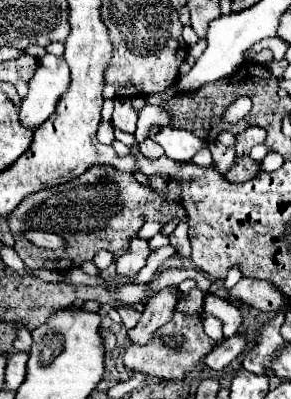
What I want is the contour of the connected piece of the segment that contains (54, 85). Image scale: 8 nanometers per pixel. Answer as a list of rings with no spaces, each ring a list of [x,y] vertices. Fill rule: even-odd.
[[[45,55],[39,59],[37,71],[29,83],[29,93],[21,101],[21,123],[37,129],[55,111],[55,103],[67,93],[69,83],[69,67],[63,57]]]

